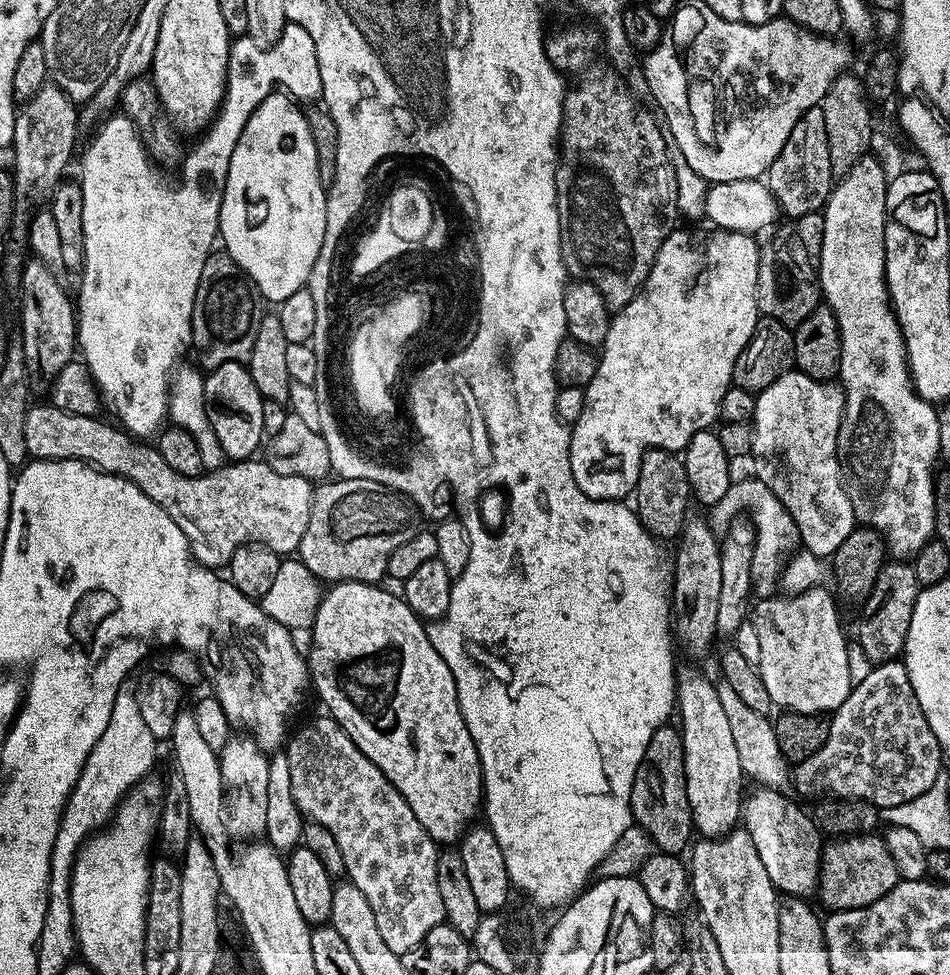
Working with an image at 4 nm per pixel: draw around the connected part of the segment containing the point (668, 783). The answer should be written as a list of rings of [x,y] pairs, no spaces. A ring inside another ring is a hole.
[[[664,724],[646,746],[636,771],[631,794],[633,821],[647,834],[659,851],[680,856],[689,851],[694,840],[690,798],[686,796],[686,762],[679,727]]]

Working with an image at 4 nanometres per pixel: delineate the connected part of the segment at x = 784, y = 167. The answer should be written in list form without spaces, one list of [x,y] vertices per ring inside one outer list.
[[[819,106],[806,110],[798,118],[794,130],[790,130],[790,138],[786,138],[786,146],[782,146],[782,154],[768,167],[766,183],[780,203],[781,213],[788,218],[820,212],[828,203],[834,173],[830,166],[830,146],[826,142],[826,118],[822,118]]]

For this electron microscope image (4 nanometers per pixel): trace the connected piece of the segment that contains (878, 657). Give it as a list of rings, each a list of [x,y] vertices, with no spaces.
[[[888,562],[878,574],[872,593],[866,598],[868,613],[860,624],[860,648],[873,665],[895,660],[903,653],[906,630],[910,630],[910,614],[914,614],[914,602],[920,593],[921,584],[914,574],[911,563]]]

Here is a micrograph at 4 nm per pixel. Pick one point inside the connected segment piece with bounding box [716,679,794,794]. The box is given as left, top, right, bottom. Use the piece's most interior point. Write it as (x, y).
(754, 735)

